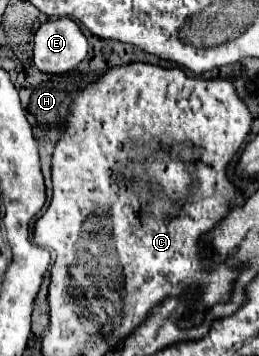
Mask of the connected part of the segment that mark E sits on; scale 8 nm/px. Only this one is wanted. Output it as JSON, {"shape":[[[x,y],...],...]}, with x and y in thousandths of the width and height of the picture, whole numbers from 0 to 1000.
{"shape":[[[236,48],[166,65],[127,115],[127,177],[166,205],[259,205],[297,188],[336,154],[344,121],[313,76]]]}

